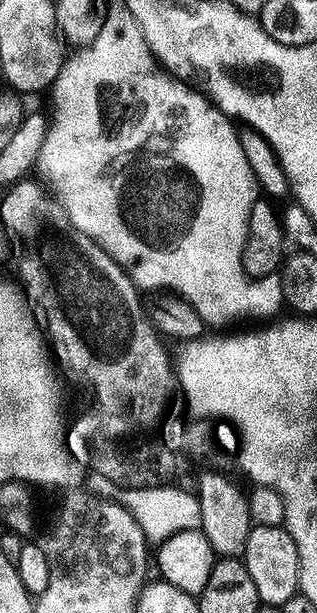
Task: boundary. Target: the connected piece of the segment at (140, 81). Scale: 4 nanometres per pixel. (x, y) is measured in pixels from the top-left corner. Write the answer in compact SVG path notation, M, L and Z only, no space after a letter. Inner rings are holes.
M117 18L114 22L104 22L103 34L93 44L81 47L77 56L69 55L64 62L64 69L56 79L54 92L63 99L57 120L44 139L38 161L39 171L52 176L60 187L64 209L68 211L70 222L82 234L101 244L116 262L121 264L126 275L141 290L156 292L159 288L169 288L169 293L190 304L201 317L205 325L232 324L235 320L264 320L272 316L280 307L284 308L284 282L279 275L249 276L244 269L244 247L248 241L248 223L250 210L258 199L258 185L254 170L246 160L246 153L240 141L237 125L212 103L203 91L195 92L188 84L175 80L170 73L164 72L156 61L154 53L141 50L142 46L136 30L137 21L132 18Z

